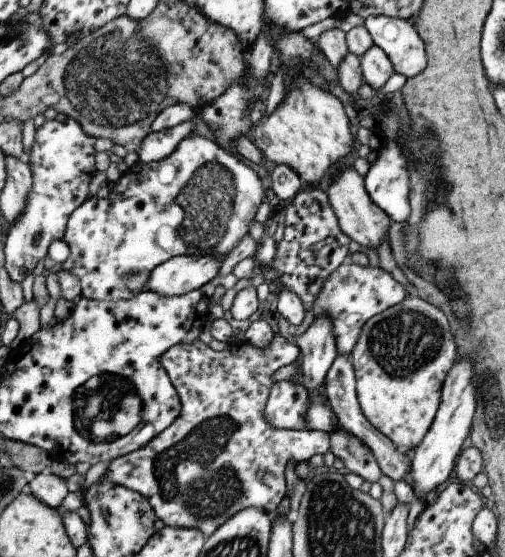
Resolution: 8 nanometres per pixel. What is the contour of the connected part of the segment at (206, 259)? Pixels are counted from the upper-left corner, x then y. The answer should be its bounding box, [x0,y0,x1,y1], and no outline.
[144,253,224,296]

